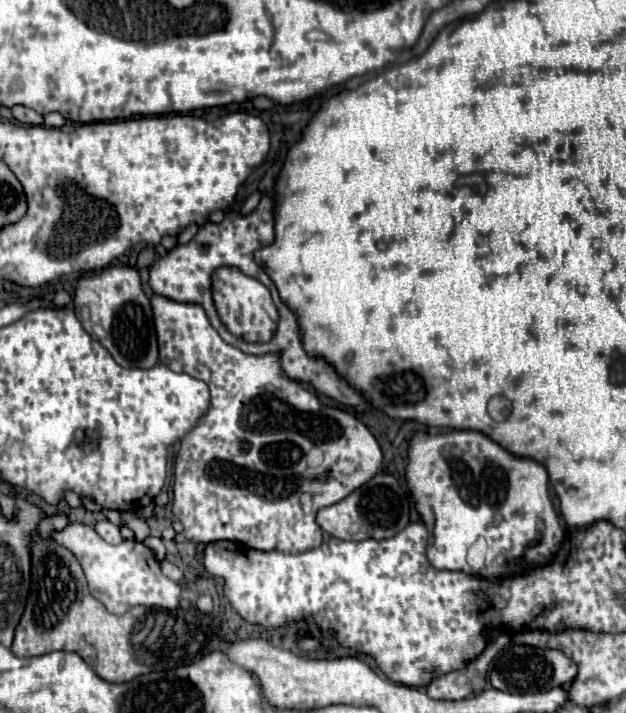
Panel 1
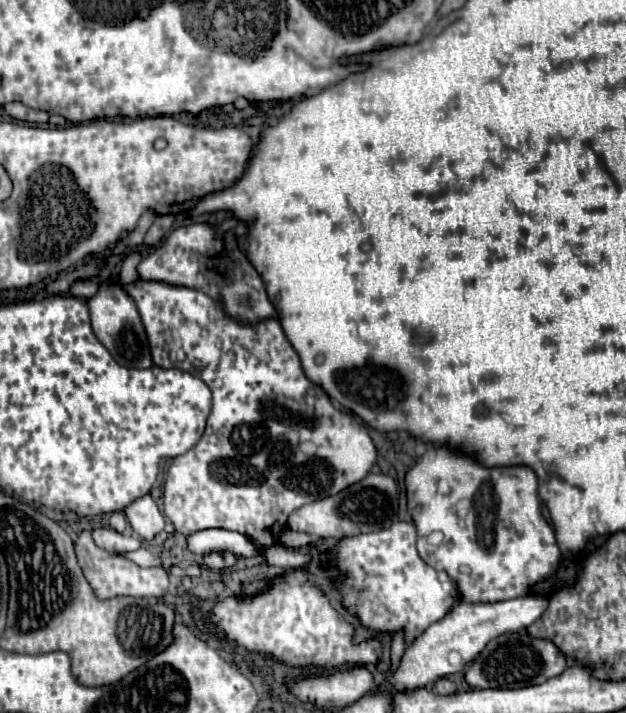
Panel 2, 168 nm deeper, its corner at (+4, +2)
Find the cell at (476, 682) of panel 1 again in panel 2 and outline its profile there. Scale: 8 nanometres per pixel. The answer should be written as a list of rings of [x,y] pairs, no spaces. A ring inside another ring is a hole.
[[[440,678],[438,682],[434,682],[434,688],[432,688],[434,694],[440,694],[440,696],[446,696],[446,694],[454,694],[456,692],[456,684],[448,678]]]

